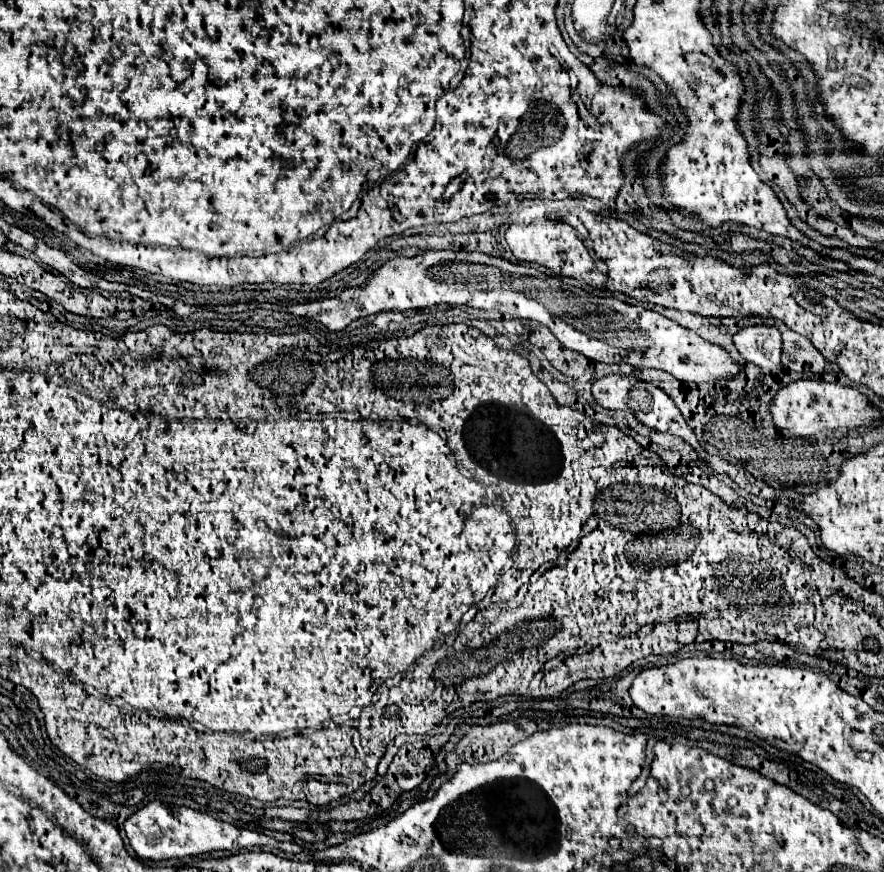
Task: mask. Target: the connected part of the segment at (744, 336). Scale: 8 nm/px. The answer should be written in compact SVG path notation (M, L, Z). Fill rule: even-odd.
M751 326L741 328L733 336L733 342L741 356L765 370L775 370L781 360L781 334L771 326Z

